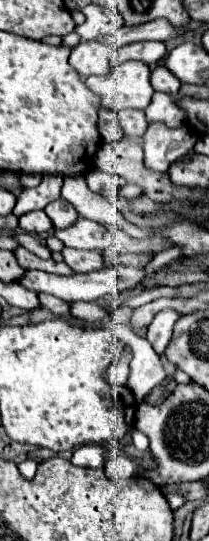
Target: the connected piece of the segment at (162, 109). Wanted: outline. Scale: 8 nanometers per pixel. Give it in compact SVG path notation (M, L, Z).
M154 92L150 106L146 108L146 120L148 124L166 124L168 128L180 128L184 126L184 114L174 106L174 96Z

